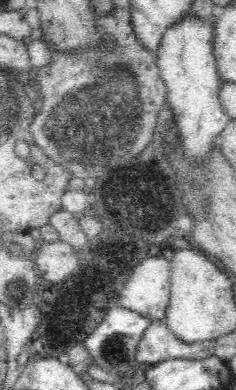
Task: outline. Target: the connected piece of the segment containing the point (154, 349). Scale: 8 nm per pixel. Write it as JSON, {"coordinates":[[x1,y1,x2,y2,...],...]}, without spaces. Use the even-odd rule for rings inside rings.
{"coordinates":[[162,320,151,321,139,341,136,362,138,366,152,366,170,358,203,360,215,355,215,339,183,342,179,340]]}

